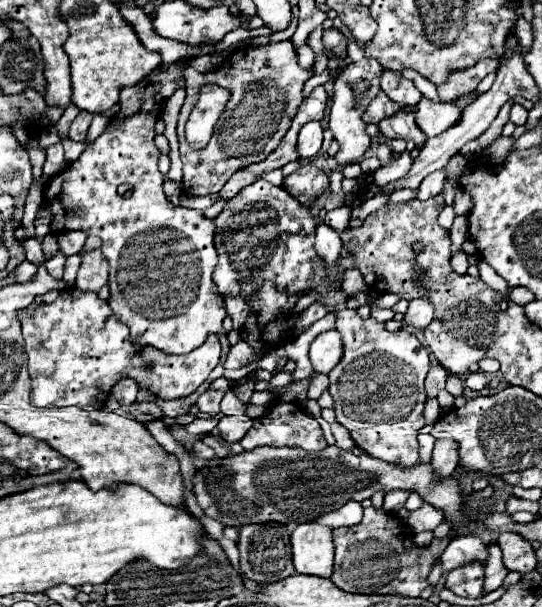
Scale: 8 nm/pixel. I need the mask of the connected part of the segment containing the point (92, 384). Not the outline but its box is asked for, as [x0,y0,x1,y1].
[19,288,219,410]

